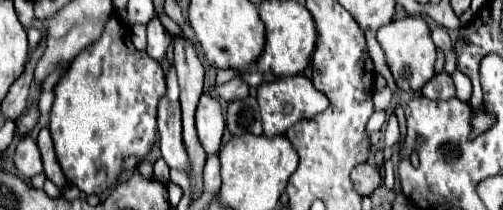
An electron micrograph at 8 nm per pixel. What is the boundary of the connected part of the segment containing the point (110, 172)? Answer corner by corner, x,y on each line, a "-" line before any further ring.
111,16
101,40
93,42
71,62
69,70
55,86
49,130
57,162
67,180
79,186
79,190
85,194
101,194
119,178
121,162
129,154
135,154
141,160
147,158
157,138
157,104
163,94
163,68
147,52
139,52
131,42
129,30
125,30
125,26
115,16

